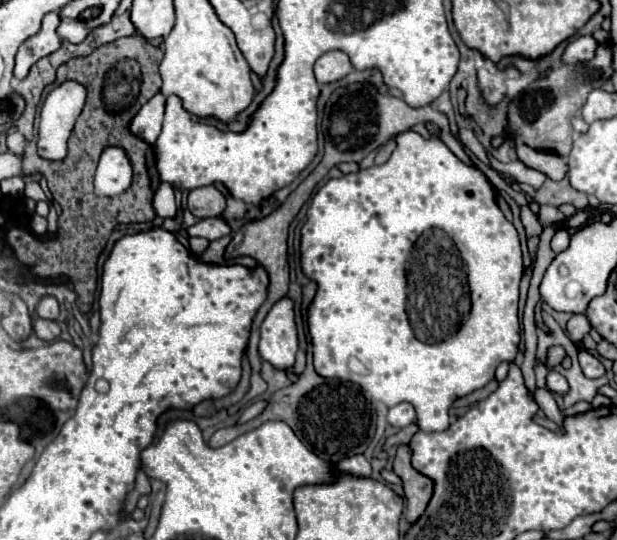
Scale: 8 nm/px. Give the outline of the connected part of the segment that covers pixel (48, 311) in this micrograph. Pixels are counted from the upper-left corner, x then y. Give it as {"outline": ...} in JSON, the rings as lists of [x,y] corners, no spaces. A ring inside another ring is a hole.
{"outline":[[[43,296],[37,304],[37,314],[47,320],[57,320],[59,316],[59,302],[55,296]]]}

